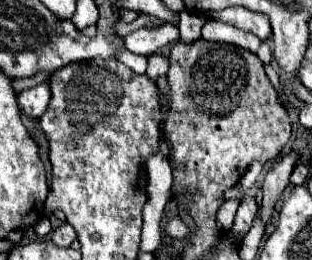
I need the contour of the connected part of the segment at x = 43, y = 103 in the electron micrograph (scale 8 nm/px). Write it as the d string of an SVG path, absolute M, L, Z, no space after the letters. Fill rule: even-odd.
M32 91L32 93L18 93L18 107L30 119L40 119L50 103L50 91Z

